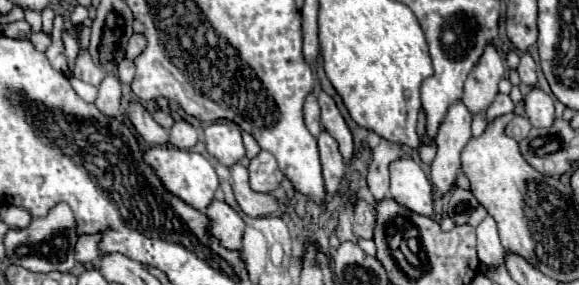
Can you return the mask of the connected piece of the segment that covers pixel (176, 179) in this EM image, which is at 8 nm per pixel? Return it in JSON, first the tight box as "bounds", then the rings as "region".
{"bounds":[143,146,219,210],"region":[[[153,146],[153,148],[145,150],[143,158],[145,158],[147,166],[151,166],[155,170],[155,174],[163,182],[165,190],[169,190],[173,196],[181,198],[185,204],[193,206],[195,210],[205,210],[211,204],[215,190],[219,186],[219,178],[205,156],[201,156],[197,152],[179,150],[175,146]]]}

